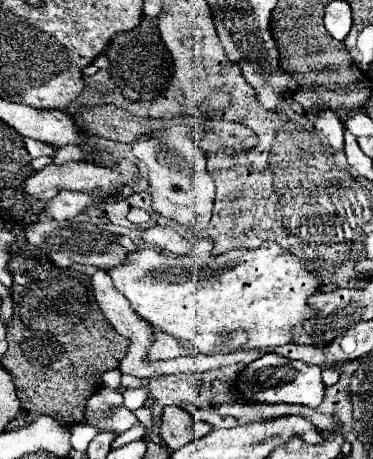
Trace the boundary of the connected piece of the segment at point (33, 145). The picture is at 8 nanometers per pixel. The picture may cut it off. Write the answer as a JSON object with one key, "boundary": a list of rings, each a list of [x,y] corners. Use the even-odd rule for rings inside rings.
{"boundary":[[[24,139],[24,145],[28,149],[28,153],[32,157],[42,157],[42,155],[52,155],[54,153],[54,147],[50,143],[42,143],[42,141],[34,141],[34,139]]]}

